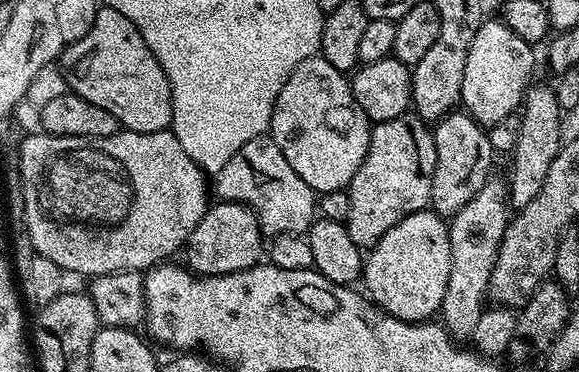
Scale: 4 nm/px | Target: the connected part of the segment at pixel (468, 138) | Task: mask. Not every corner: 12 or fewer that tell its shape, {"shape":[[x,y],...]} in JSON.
{"shape":[[464,112],[432,127],[429,206],[449,220],[490,181],[486,127]]}

